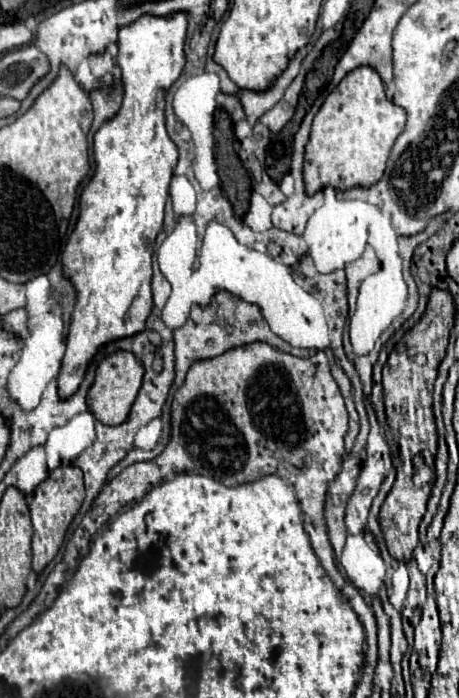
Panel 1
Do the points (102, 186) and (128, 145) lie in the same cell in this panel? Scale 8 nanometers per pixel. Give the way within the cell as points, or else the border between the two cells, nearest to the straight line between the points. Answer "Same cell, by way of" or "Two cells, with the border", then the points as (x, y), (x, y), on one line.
Same cell, by way of (98, 185), (110, 158)

